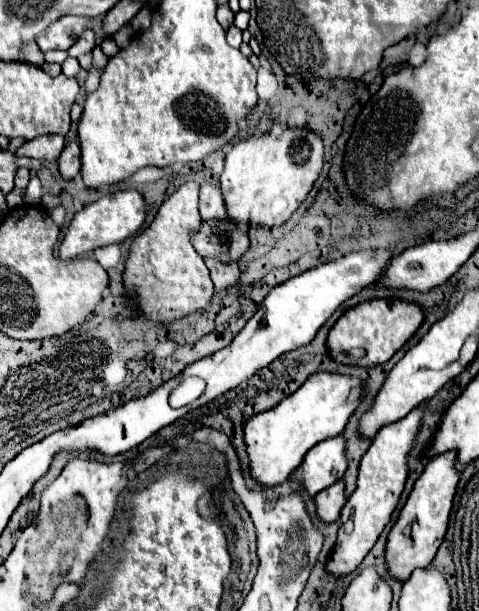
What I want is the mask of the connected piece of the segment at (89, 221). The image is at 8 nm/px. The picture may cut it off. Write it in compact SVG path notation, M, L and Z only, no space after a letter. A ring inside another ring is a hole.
M124 190L124 192L116 192L112 196L104 196L88 206L84 206L80 212L76 212L76 216L72 218L68 232L60 244L60 258L70 260L70 258L82 256L86 252L92 252L100 246L124 242L126 238L134 236L142 228L144 220L146 220L146 204L138 190Z

